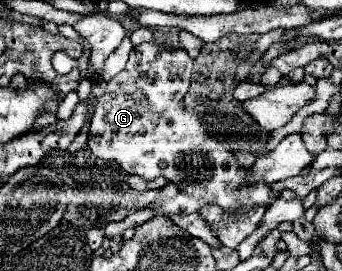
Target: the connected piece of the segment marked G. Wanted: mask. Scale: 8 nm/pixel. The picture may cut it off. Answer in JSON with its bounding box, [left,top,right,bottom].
[87,41,269,211]

